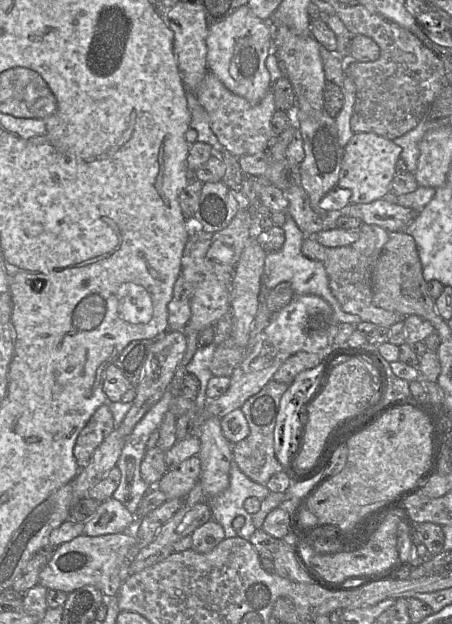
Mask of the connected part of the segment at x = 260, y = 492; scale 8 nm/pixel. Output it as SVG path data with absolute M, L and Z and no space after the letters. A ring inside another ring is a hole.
M233 459L228 488L206 502L211 508L212 518L223 527L225 538L240 537L249 541L256 528L251 514L244 509L244 502L249 497L262 501L269 492L266 485L248 478Z

